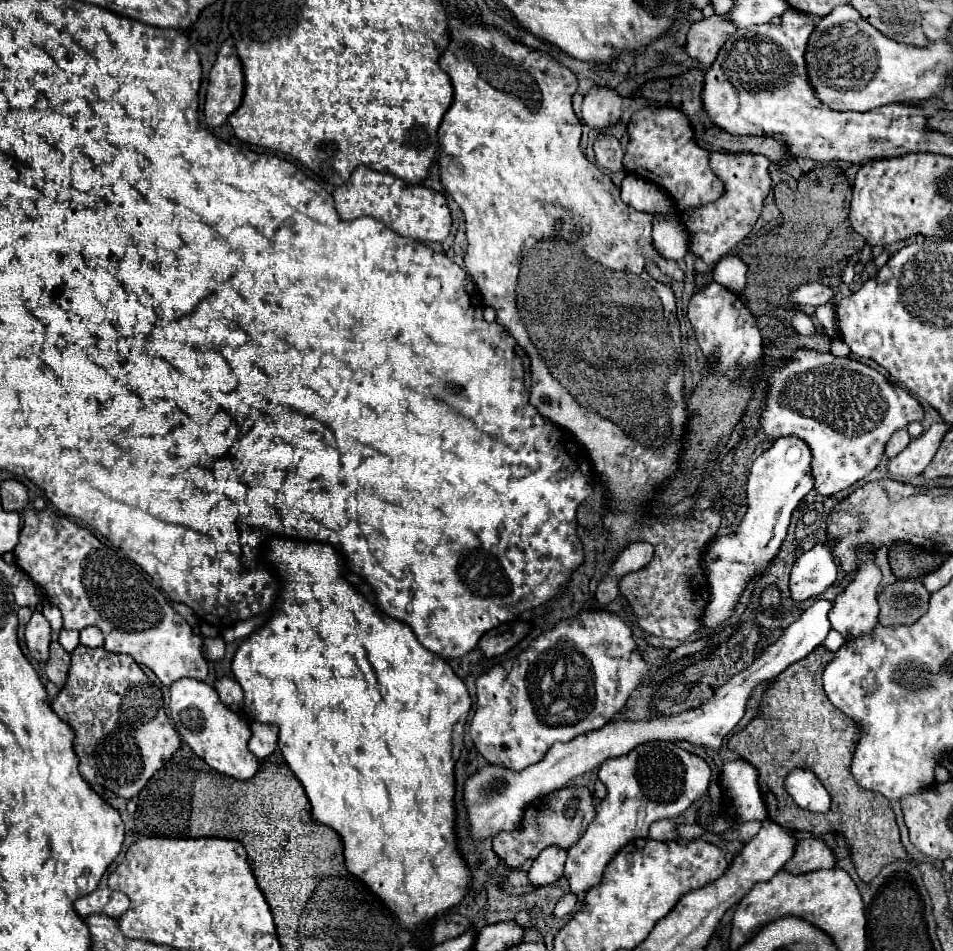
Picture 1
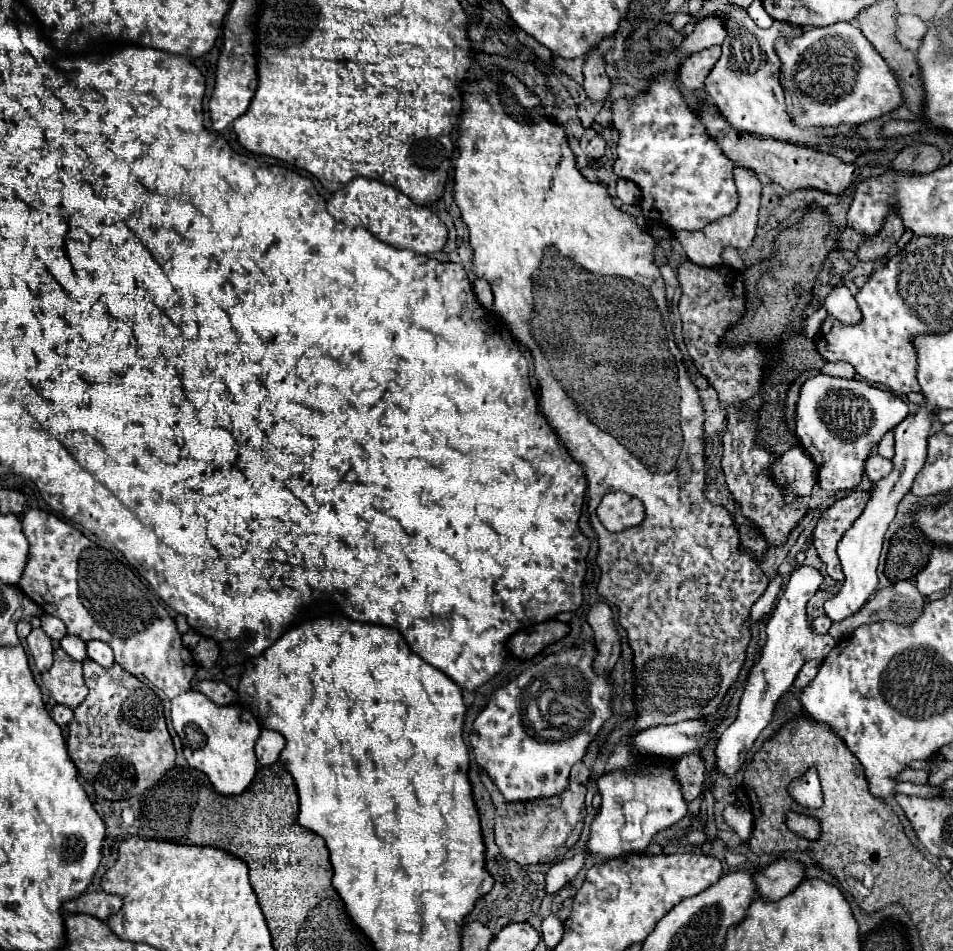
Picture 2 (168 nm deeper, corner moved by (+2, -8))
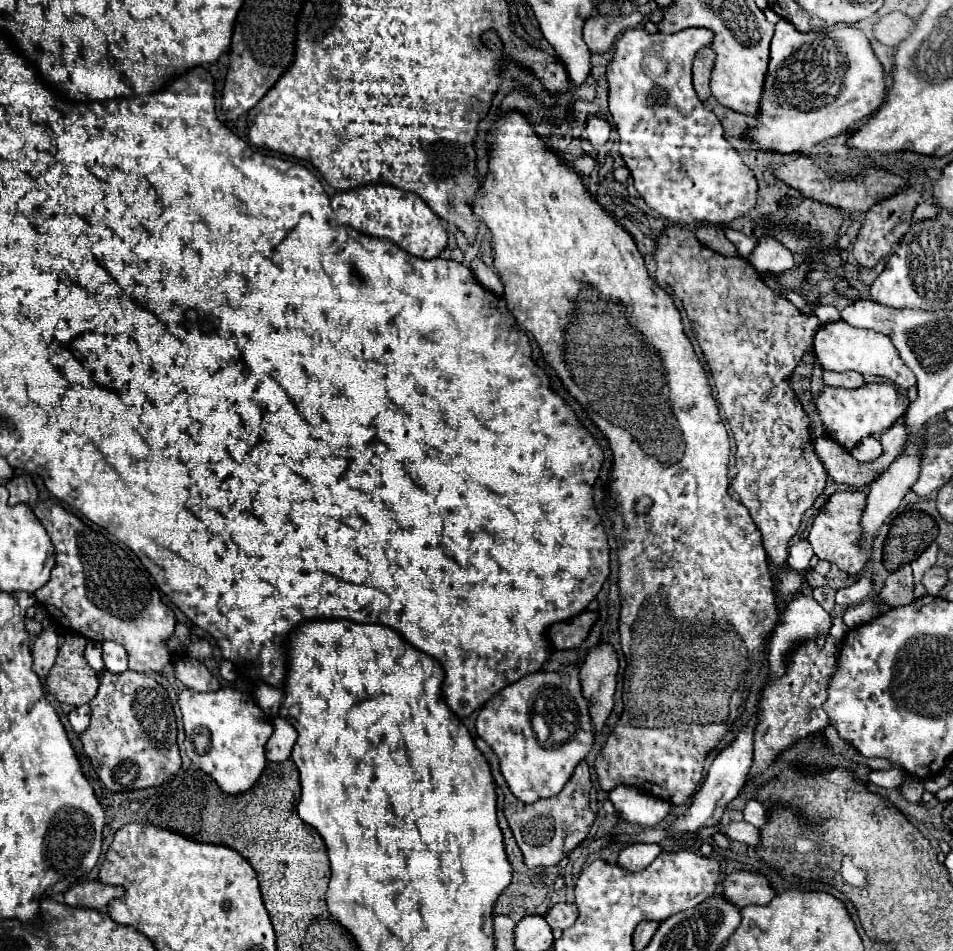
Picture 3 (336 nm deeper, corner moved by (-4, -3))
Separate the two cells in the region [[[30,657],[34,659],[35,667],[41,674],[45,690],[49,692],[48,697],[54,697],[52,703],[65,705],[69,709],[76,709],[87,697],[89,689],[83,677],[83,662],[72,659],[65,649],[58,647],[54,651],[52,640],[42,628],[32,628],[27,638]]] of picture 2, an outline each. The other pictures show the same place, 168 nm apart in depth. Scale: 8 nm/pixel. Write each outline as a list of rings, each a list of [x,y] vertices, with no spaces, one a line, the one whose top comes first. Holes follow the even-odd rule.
[[[32,628],[27,638],[30,657],[34,659],[38,672],[45,673],[52,668],[54,649],[52,640],[42,628]]]
[[[61,646],[54,651],[52,668],[45,673],[41,673],[41,679],[45,690],[49,692],[48,697],[54,697],[52,703],[65,705],[72,710],[79,707],[89,692],[83,677],[83,662],[72,659]]]

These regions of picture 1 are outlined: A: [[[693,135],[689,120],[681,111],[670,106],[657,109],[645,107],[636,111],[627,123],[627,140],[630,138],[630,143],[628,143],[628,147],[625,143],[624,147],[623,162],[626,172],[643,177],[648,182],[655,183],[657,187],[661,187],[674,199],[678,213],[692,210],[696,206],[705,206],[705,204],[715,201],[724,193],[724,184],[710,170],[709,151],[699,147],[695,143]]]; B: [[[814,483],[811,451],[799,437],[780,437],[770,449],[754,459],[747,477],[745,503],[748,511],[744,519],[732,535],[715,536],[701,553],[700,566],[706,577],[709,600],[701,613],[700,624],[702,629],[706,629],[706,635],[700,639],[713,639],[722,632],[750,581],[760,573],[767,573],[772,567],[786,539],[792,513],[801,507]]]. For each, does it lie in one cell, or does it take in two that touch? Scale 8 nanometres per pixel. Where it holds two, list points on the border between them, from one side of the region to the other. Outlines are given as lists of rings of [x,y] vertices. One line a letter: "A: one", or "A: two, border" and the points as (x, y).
A: one
B: one

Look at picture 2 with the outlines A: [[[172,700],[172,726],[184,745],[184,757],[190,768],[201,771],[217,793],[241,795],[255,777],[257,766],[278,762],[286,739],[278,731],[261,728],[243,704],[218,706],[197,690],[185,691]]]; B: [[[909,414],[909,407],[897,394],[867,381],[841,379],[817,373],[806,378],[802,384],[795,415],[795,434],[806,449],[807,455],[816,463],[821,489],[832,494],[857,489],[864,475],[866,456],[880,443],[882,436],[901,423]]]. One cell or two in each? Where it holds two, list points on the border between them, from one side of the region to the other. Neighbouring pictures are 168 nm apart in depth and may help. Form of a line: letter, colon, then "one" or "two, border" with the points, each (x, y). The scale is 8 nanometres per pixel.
A: two, border (261, 728), (254, 743), (254, 753), (258, 764)
B: one

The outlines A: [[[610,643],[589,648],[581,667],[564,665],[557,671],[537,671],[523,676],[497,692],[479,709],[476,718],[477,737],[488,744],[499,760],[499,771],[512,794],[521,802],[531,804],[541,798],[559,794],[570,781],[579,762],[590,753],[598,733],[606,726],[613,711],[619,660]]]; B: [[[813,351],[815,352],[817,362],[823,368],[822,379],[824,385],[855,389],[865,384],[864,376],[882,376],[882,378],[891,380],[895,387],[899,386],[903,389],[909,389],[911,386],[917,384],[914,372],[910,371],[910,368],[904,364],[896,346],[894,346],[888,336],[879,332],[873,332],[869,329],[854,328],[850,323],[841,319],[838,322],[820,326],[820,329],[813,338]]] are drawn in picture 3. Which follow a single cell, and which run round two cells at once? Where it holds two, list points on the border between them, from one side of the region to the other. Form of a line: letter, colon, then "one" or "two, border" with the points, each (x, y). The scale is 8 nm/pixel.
A: two, border (579, 667), (578, 675), (582, 693), (590, 703), (591, 722), (597, 733)
B: two, border (823, 369), (833, 371), (852, 370), (857, 371), (863, 376)

